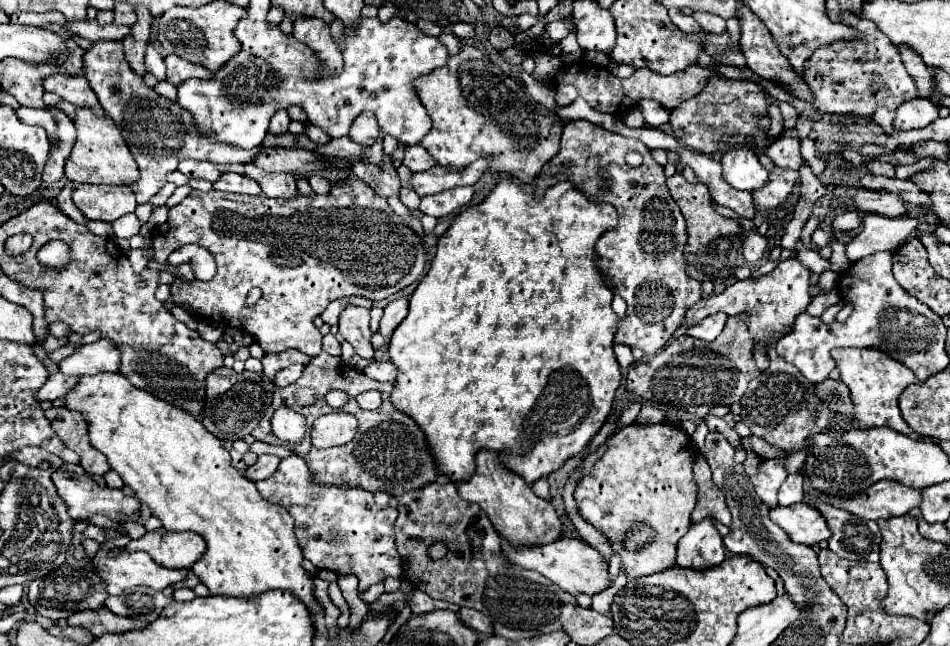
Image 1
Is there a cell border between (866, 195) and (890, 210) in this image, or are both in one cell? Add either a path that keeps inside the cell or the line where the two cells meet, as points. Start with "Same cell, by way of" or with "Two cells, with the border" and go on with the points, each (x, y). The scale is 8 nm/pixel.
Same cell, by way of (873, 204)

